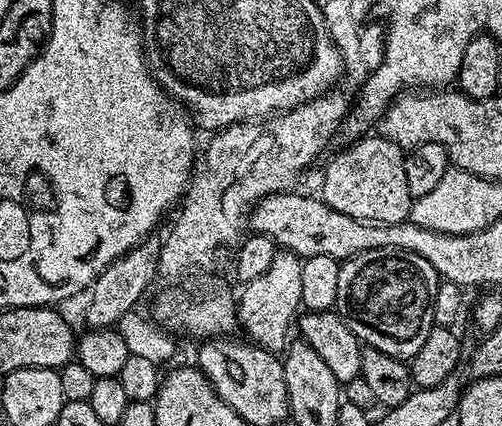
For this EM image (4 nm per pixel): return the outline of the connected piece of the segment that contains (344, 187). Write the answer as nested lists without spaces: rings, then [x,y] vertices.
[[[377,133],[351,143],[354,143],[351,147],[331,157],[322,175],[322,202],[336,209],[336,213],[348,213],[348,217],[362,219],[365,223],[407,222],[412,200],[408,180],[404,178],[406,155],[403,148]]]

